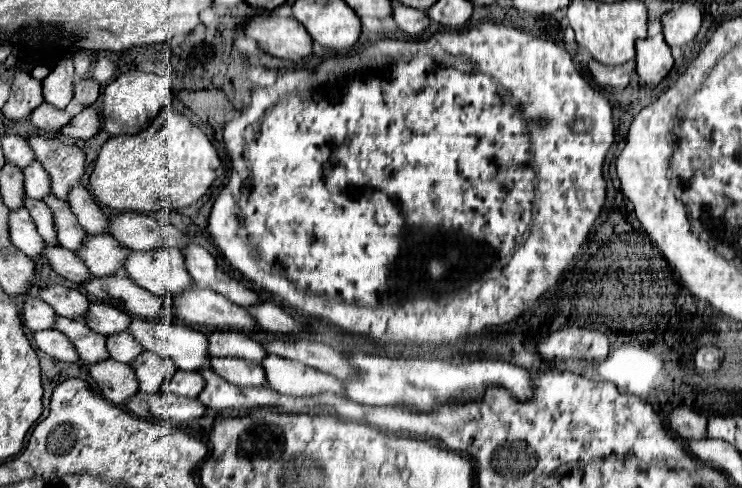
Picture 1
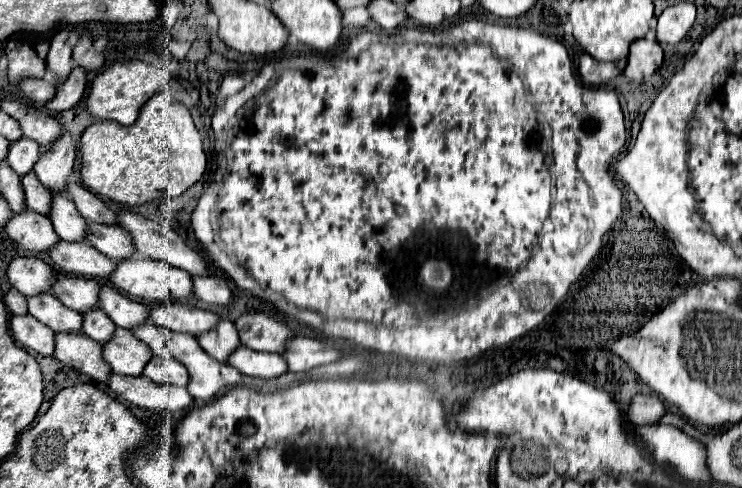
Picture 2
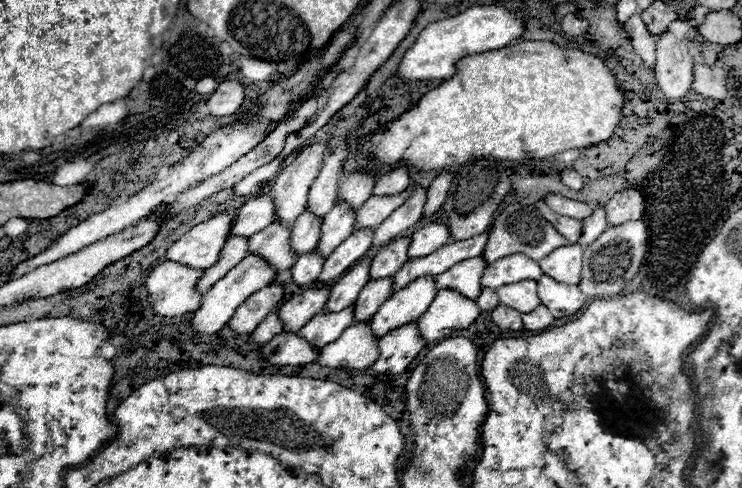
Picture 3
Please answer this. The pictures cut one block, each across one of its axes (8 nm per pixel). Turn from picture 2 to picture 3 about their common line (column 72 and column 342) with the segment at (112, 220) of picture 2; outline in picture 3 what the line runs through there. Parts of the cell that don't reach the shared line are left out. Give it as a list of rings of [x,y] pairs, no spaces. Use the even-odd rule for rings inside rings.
[[[370,170],[352,172],[342,180],[342,184],[338,188],[338,202],[346,202],[354,210],[358,210],[372,196],[374,184],[376,184],[376,180]]]

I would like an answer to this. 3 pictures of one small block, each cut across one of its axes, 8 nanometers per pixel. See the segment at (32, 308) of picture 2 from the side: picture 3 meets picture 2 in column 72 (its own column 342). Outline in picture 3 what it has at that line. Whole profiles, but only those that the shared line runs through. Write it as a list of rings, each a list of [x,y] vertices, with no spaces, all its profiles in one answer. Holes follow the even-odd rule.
[[[354,306],[346,308],[346,312],[334,312],[334,316],[326,316],[322,312],[322,314],[314,316],[314,320],[310,320],[310,324],[306,324],[306,328],[302,328],[302,332],[298,332],[298,336],[320,350],[326,344],[340,338],[342,332],[354,322],[352,312],[354,312]]]

